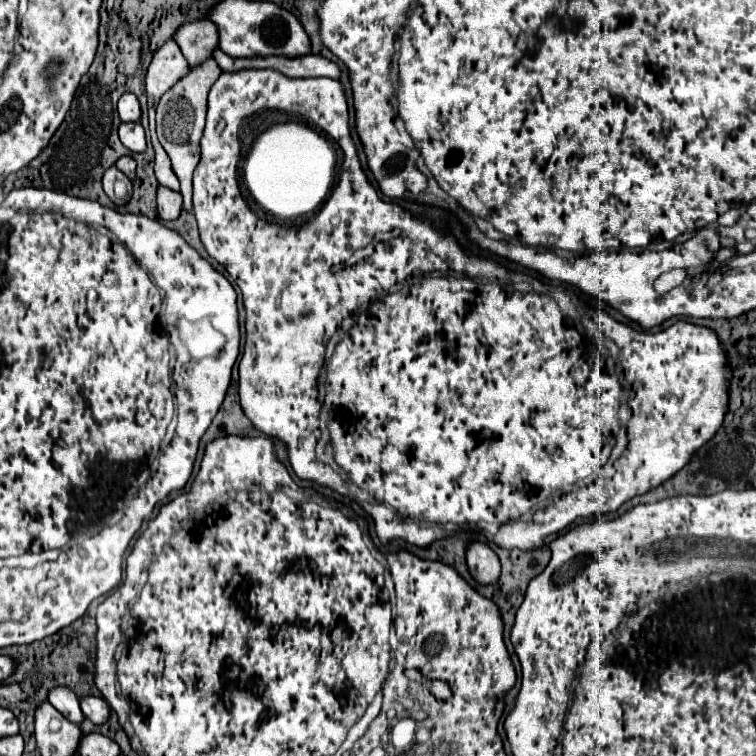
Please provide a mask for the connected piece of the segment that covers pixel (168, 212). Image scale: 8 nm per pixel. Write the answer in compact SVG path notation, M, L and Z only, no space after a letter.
M158 186L158 216L162 220L174 220L182 210L182 194L168 190L166 186Z

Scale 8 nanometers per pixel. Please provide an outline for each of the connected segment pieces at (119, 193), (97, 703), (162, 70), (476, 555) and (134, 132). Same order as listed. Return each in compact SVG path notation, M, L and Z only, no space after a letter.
M110 166L104 176L102 176L102 186L104 186L104 192L108 194L108 198L120 206L120 204L126 204L128 198L130 198L130 192L132 192L132 182L116 168L116 166Z
M88 696L88 698L80 698L80 708L84 712L84 716L88 720L92 720L94 724L104 724L110 716L110 708L108 704L98 698L98 696Z
M168 40L164 46L160 46L160 50L156 50L156 56L152 58L148 72L146 72L148 114L154 114L154 108L160 100L160 96L174 82L178 82L188 72L188 68L190 66L174 40Z
M470 542L466 548L466 562L470 574L480 584L492 584L500 576L500 560L496 552L484 542Z
M122 122L118 128L120 142L132 150L132 152L144 152L146 150L146 138L144 138L144 128L140 122Z

